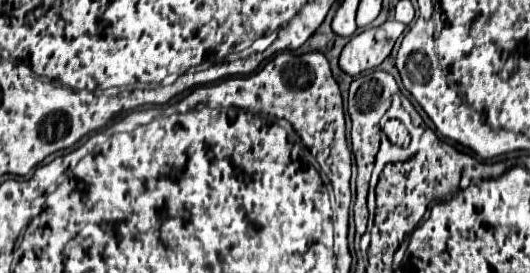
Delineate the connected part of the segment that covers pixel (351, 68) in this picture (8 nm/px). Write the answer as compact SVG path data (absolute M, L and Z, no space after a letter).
M392 20L378 28L368 28L356 34L340 54L340 68L350 76L358 76L364 70L380 66L392 52L404 28L406 24Z

